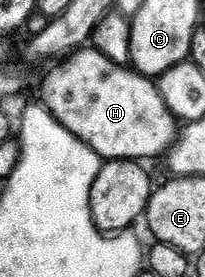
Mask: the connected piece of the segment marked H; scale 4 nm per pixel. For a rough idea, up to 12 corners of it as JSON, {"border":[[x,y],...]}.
{"border":[[93,47],[44,104],[106,161],[161,158],[176,118],[157,84]]}

